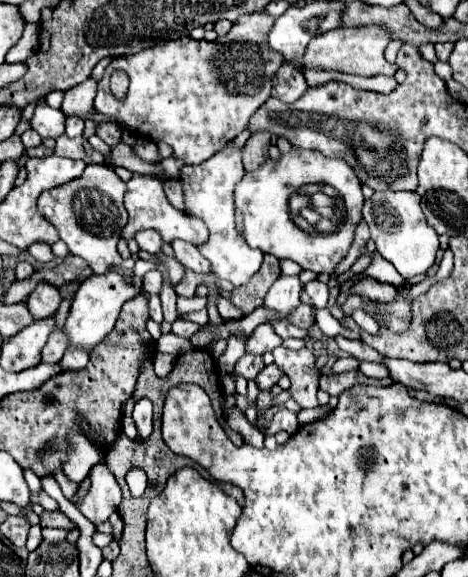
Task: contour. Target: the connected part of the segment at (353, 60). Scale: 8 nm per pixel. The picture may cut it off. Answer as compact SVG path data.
M360 26L360 28L338 28L328 30L324 34L318 34L318 38L312 38L308 44L306 54L294 62L296 68L322 68L322 70L338 70L346 74L358 74L358 76L394 76L398 70L396 64L386 62L384 50L392 42L390 32L384 26Z

